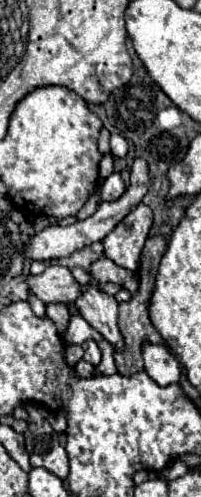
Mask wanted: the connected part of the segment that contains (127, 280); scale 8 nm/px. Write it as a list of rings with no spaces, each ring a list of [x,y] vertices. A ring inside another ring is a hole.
[[[99,258],[89,266],[89,274],[99,282],[105,284],[108,282],[121,284],[123,288],[127,288],[131,294],[137,294],[139,290],[139,282],[133,278],[133,272],[113,264],[109,258]]]

